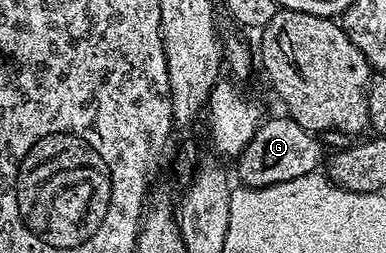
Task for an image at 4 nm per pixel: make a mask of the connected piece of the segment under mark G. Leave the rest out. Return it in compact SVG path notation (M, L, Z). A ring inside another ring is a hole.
M280 114L264 119L253 134L253 138L245 146L245 150L237 157L239 176L249 188L264 188L277 182L293 182L293 178L308 176L311 172L319 172L324 163L323 144L318 135L306 132L291 117Z

